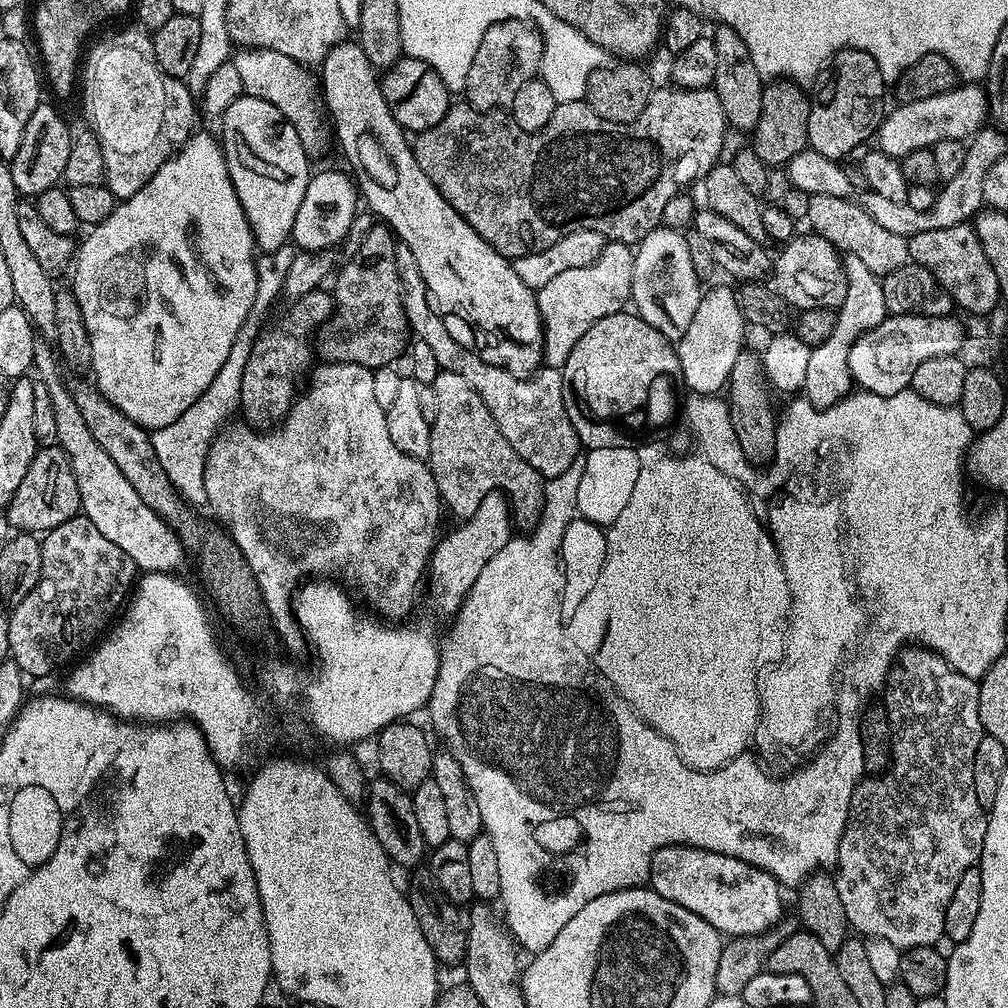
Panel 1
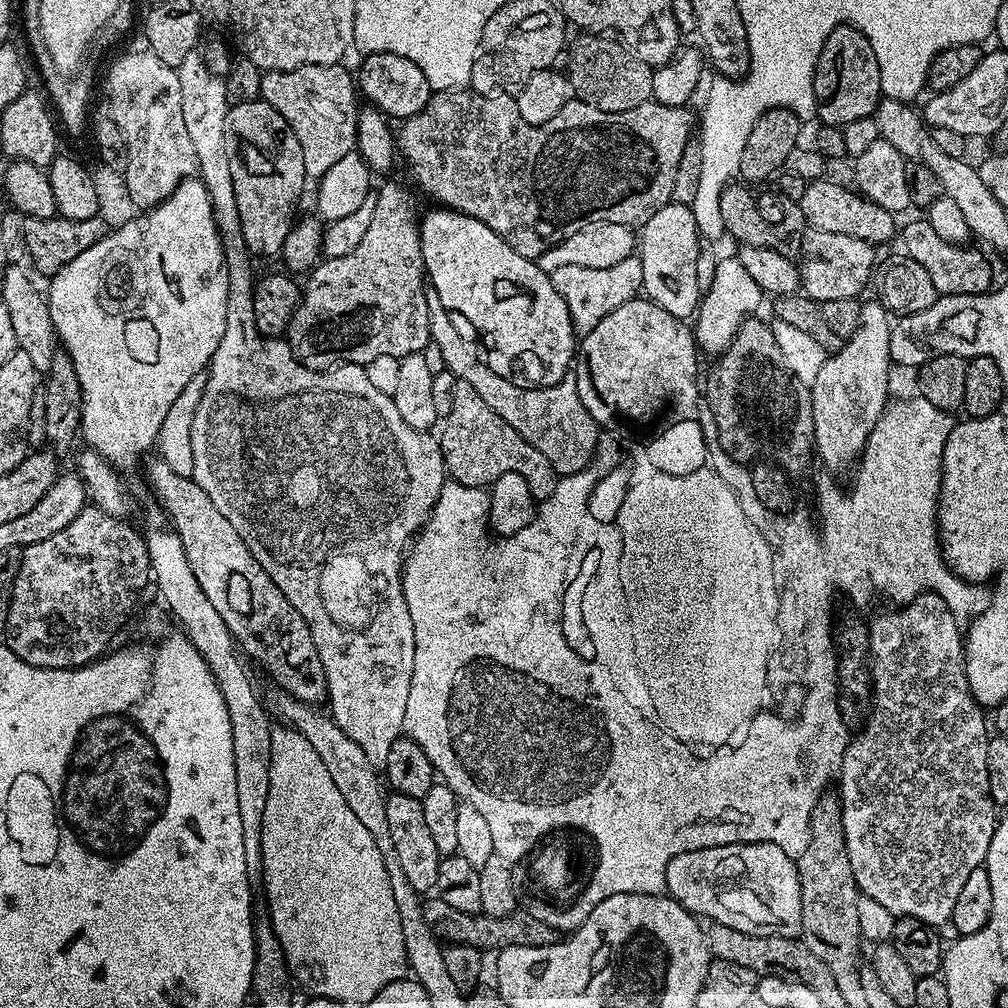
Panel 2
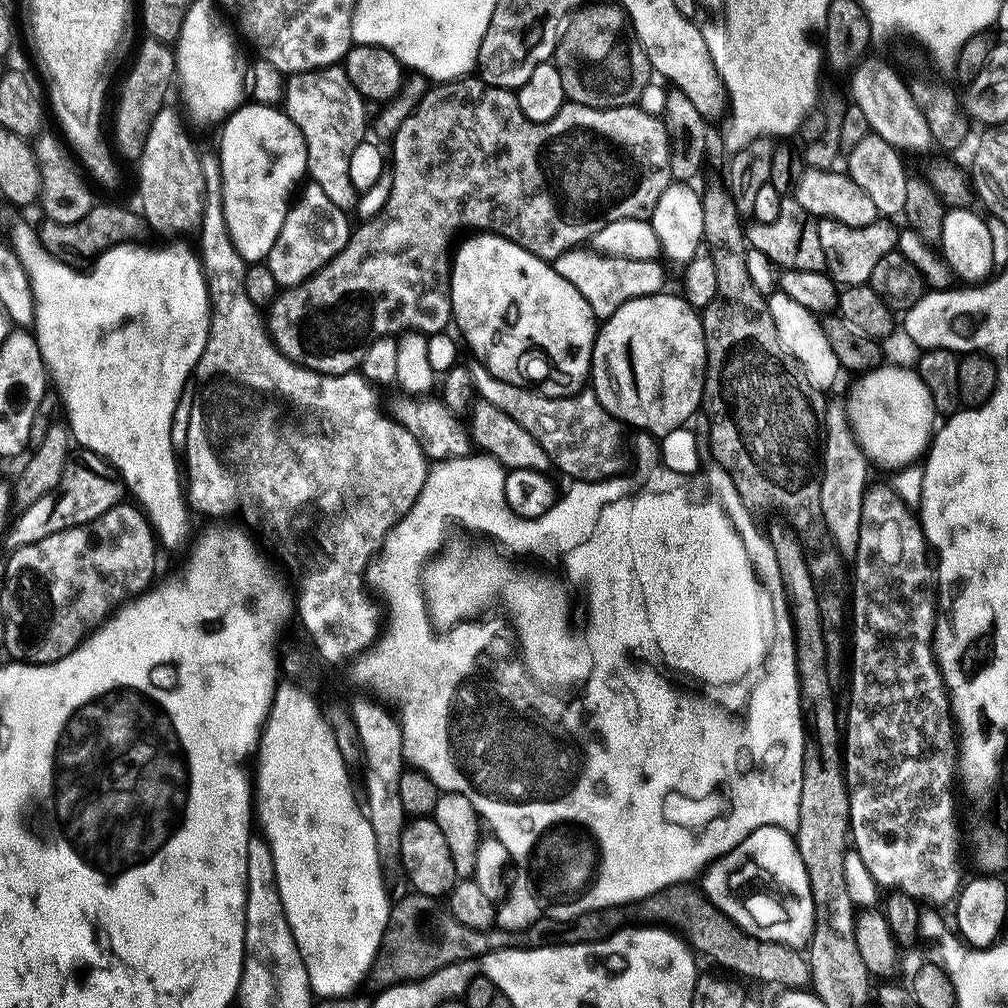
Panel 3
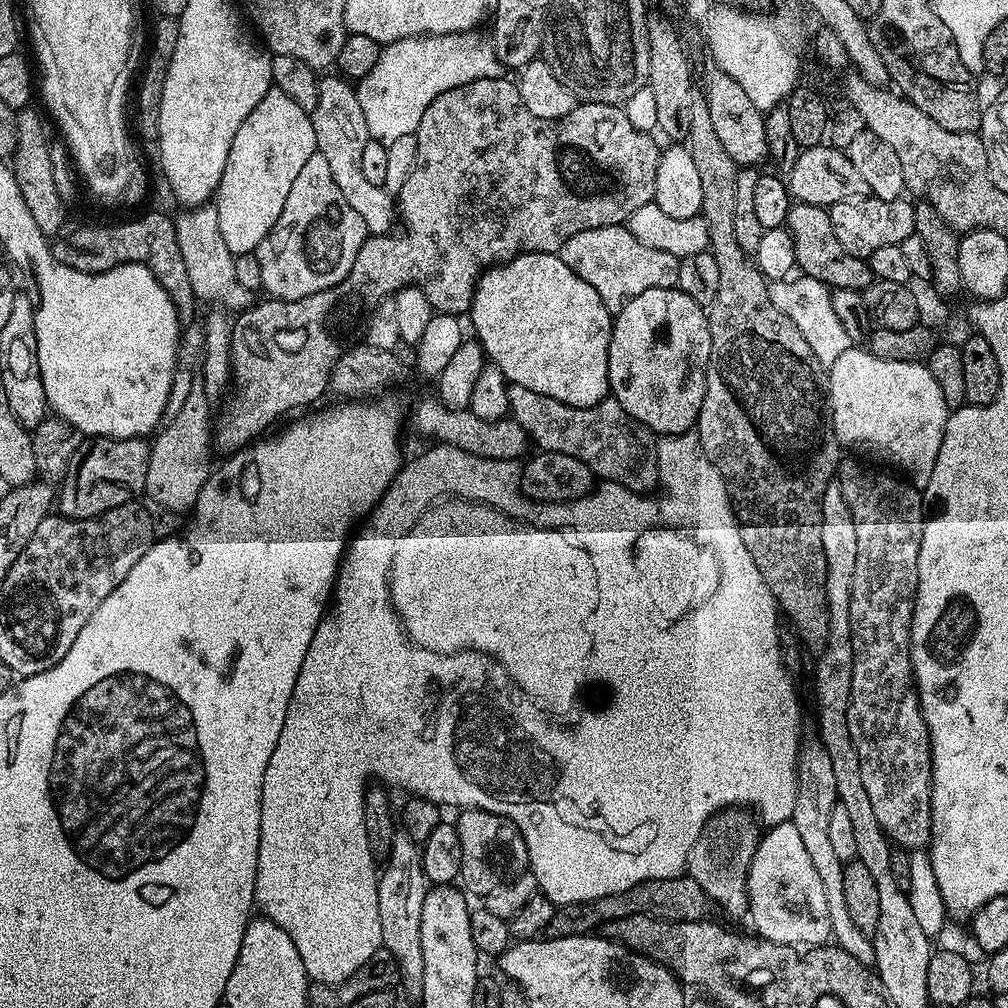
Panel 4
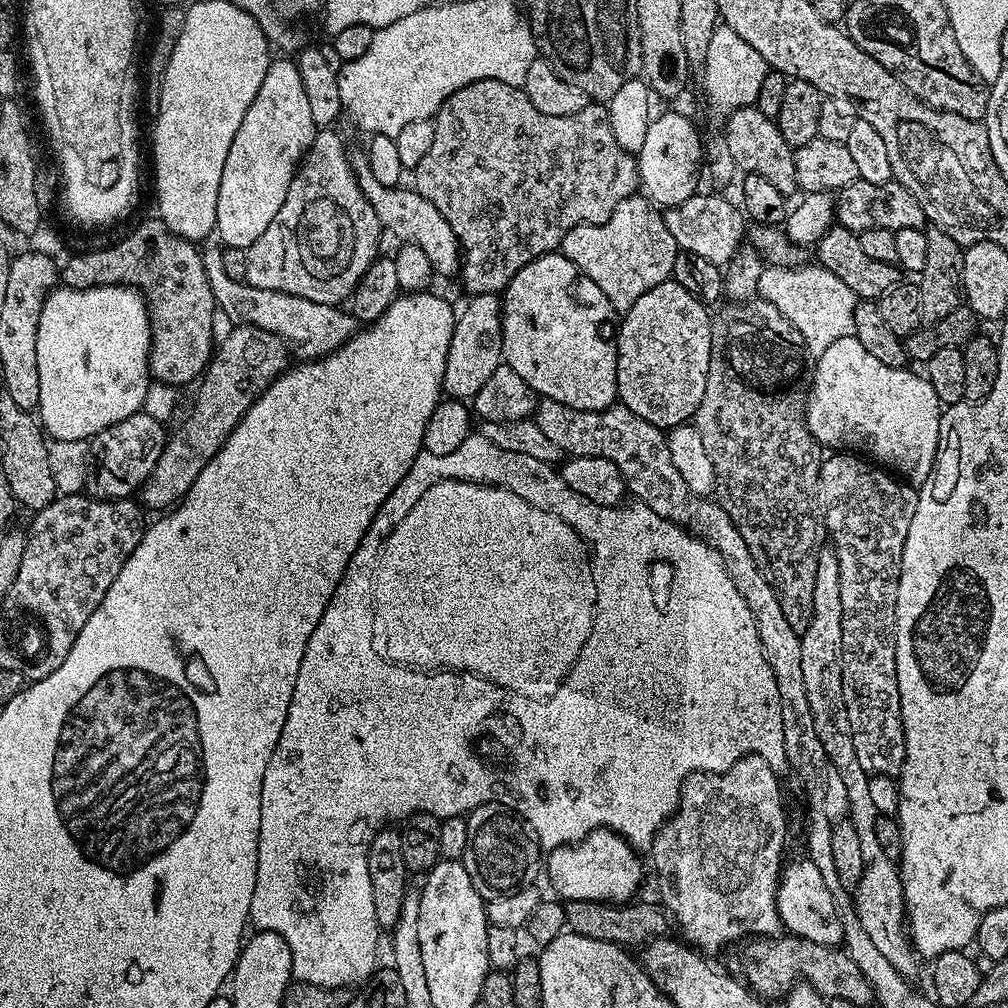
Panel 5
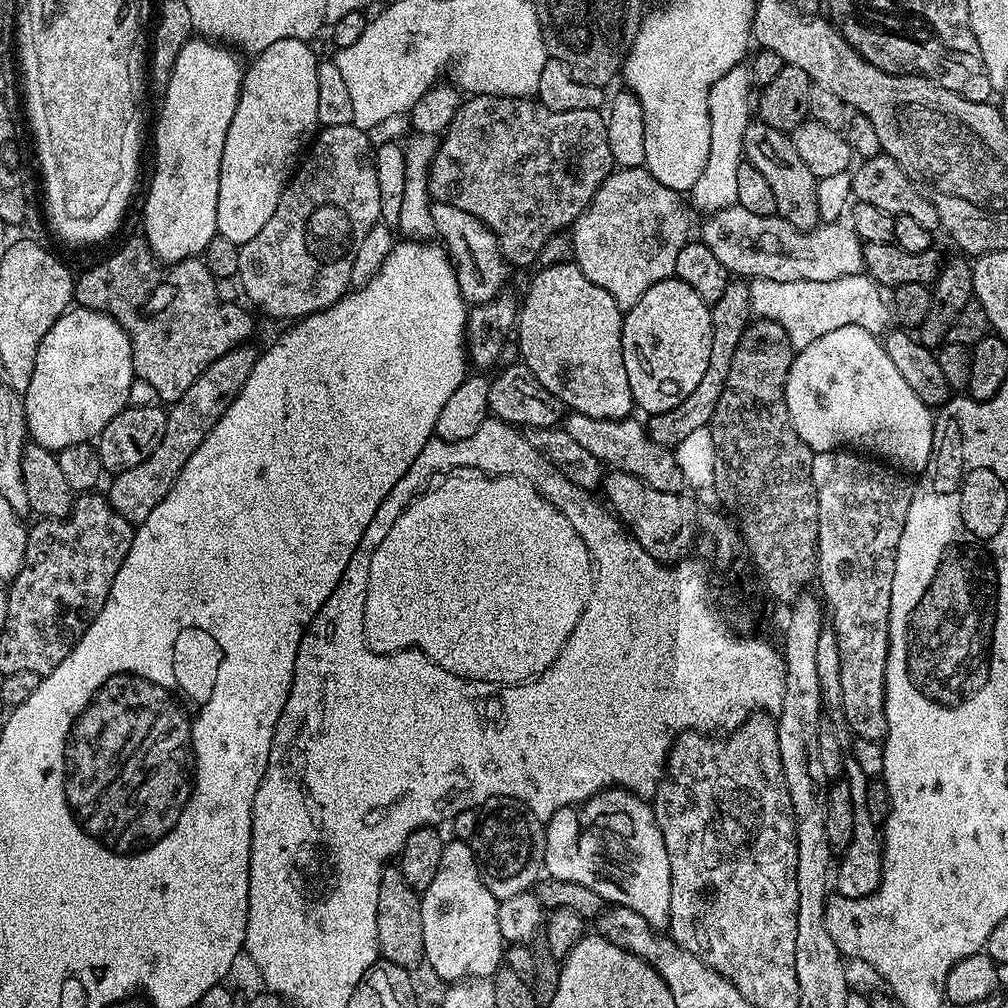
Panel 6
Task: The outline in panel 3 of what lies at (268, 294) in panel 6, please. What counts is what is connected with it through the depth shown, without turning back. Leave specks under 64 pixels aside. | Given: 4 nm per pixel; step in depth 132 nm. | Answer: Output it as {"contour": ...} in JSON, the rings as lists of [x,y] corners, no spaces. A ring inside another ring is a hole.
{"contour":[[[308,182],[303,185],[303,188],[299,193],[300,201],[297,204],[295,201],[289,207],[286,218],[282,222],[282,230],[278,230],[278,238],[274,238],[274,246],[266,261],[270,274],[274,274],[274,282],[281,289],[293,288],[296,284],[301,284],[303,280],[309,280],[316,272],[321,272],[344,249],[350,235],[349,213],[334,206],[334,202],[330,202],[330,198],[326,198],[322,186]]]}

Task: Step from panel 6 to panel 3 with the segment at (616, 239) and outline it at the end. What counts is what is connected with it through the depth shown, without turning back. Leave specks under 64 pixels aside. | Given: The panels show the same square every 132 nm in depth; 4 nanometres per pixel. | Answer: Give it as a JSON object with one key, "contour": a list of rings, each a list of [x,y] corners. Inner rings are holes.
{"contour":[[[587,247],[571,248],[563,252],[554,262],[555,270],[590,302],[590,310],[598,318],[607,318],[626,302],[634,298],[649,296],[665,291],[664,268],[660,260],[639,260],[638,258],[616,258]]]}

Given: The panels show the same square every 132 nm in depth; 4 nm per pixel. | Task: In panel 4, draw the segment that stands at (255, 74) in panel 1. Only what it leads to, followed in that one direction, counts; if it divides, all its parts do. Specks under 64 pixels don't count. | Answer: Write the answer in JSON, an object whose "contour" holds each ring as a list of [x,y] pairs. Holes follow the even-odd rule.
{"contour":[[[339,74],[328,76],[325,80],[323,77],[319,86],[318,102],[310,113],[316,151],[322,154],[322,158],[326,158],[327,164],[330,165],[330,174],[334,174],[335,184],[338,185],[338,190],[342,190],[342,198],[346,198],[350,207],[361,216],[362,222],[366,222],[369,233],[381,238],[387,237],[393,231],[391,228],[392,216],[394,220],[394,196],[384,187],[369,182],[362,174],[362,152],[370,137],[355,87]]]}

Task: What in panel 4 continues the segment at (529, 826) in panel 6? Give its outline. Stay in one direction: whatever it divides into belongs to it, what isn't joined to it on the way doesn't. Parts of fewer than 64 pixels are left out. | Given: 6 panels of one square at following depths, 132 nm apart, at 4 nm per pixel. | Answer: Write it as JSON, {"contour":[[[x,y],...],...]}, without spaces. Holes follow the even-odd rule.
{"contour":[[[465,808],[457,816],[460,817],[455,817],[454,823],[458,838],[462,841],[460,880],[473,897],[488,896],[501,884],[521,875],[528,868],[524,834],[513,820],[481,808]]]}

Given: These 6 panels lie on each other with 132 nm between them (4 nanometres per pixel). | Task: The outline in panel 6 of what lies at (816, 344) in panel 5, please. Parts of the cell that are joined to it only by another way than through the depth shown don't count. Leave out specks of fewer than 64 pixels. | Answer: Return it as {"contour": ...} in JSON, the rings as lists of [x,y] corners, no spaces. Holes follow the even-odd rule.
{"contour":[[[867,274],[834,278],[834,282],[752,280],[748,289],[753,317],[780,326],[796,350],[810,346],[830,330],[842,330],[842,326],[862,326],[862,330],[877,334],[887,333],[890,328],[889,301],[881,285]]]}

